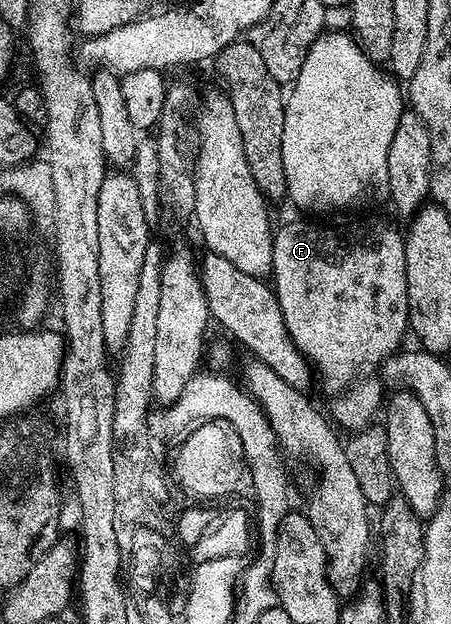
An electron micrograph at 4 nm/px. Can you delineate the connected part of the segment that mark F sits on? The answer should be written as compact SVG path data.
M293 220L290 224L279 227L273 233L273 270L271 273L271 287L276 292L279 306L282 308L283 320L290 338L295 347L305 356L316 379L319 381L319 390L329 399L328 415L338 429L349 428L350 433L358 432L360 428L367 428L374 423L373 416L382 411L383 396L381 400L381 376L377 371L381 363L392 357L402 347L401 339L409 328L409 303L407 302L407 270L405 269L405 238L399 231L396 232L385 220L321 220L312 224L309 220Z

